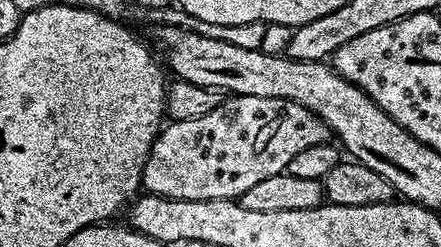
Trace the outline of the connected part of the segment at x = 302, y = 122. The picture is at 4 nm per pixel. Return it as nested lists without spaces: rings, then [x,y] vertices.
[[[232,95],[202,119],[165,124],[150,147],[142,185],[151,196],[179,201],[239,199],[254,183],[285,172],[298,151],[323,145],[329,137],[324,120],[298,103]]]

